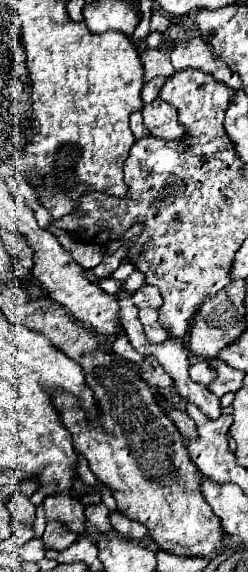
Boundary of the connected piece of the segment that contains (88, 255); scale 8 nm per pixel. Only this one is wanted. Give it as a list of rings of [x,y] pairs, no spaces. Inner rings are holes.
[[[54,226],[49,231],[57,238],[59,244],[63,244],[65,250],[73,254],[73,260],[77,260],[83,268],[95,268],[103,260],[103,248],[97,244],[79,244],[69,238],[69,234],[63,234],[61,229]]]

